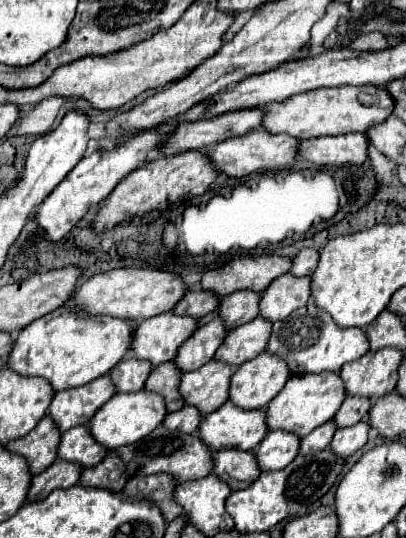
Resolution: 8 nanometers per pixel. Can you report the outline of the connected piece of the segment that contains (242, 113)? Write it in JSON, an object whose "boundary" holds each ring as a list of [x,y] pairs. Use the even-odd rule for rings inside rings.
{"boundary":[[[242,108],[218,114],[210,120],[202,118],[200,122],[192,122],[192,126],[180,126],[172,138],[168,138],[168,146],[160,154],[174,154],[184,150],[206,150],[216,142],[224,142],[228,138],[236,138],[256,130],[264,122],[264,108]]]}

